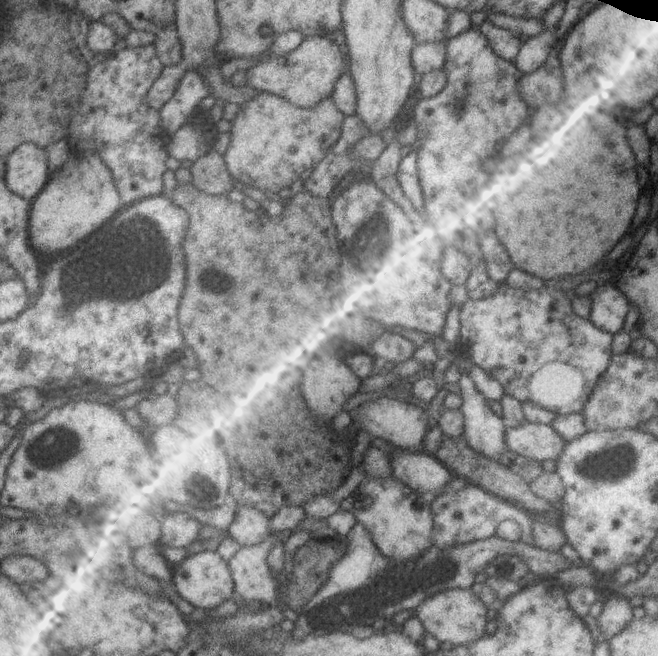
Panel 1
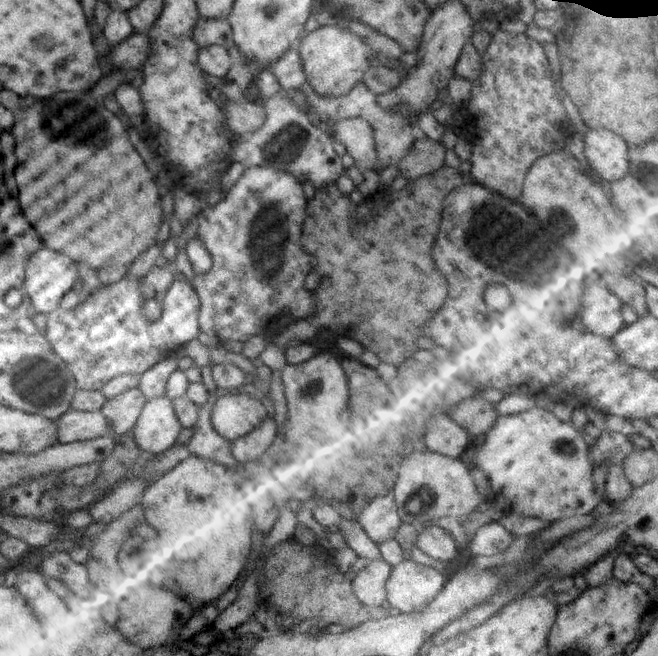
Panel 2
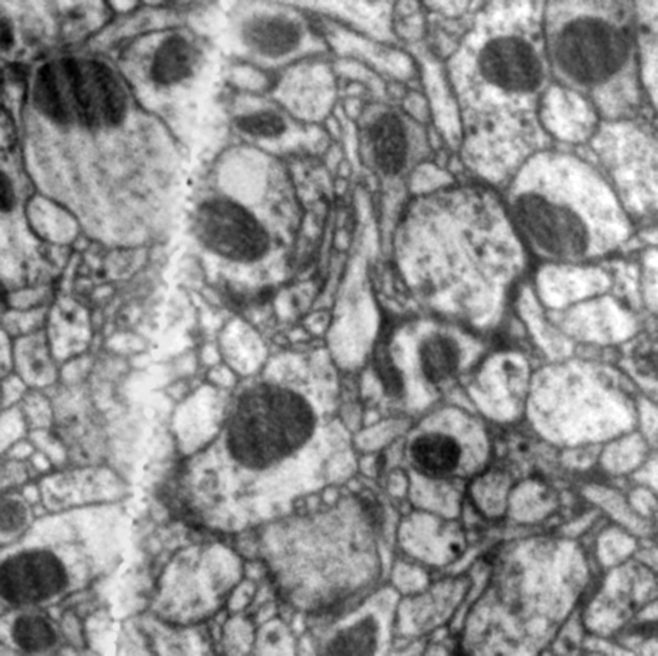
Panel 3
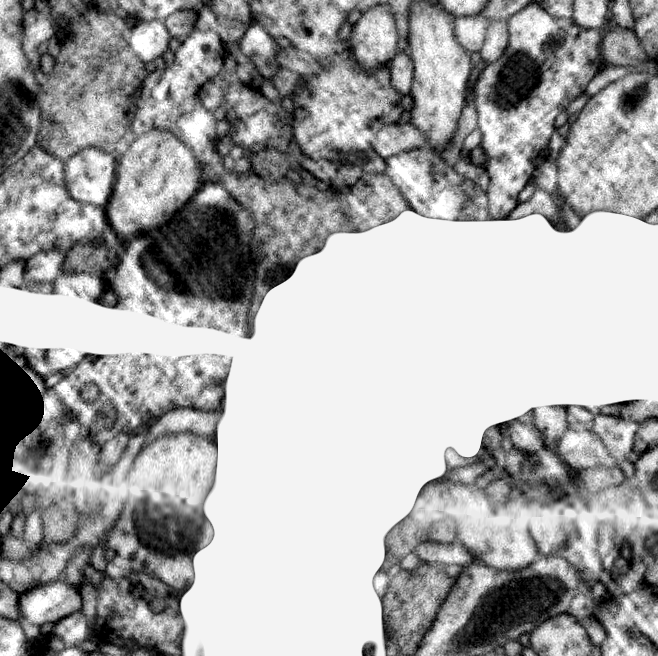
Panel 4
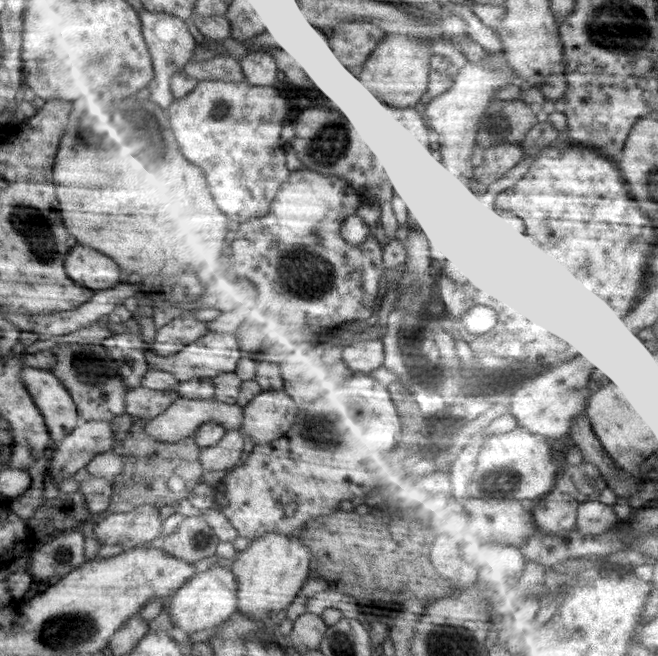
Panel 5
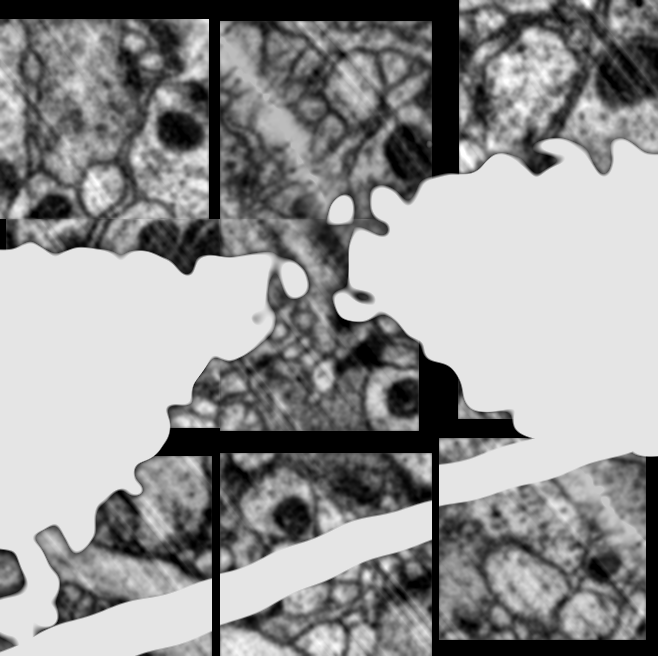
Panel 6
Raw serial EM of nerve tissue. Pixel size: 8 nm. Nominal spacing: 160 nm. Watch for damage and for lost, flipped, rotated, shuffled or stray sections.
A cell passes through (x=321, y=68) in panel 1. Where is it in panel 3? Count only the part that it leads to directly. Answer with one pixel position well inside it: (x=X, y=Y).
(x=307, y=90)

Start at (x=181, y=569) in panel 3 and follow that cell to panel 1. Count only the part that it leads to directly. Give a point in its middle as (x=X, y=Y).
(x=401, y=525)

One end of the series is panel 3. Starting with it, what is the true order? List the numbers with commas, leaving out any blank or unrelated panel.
3, 5, 6, 2, 1, 4

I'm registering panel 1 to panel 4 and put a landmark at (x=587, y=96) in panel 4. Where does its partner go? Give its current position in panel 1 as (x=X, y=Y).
(x=522, y=145)

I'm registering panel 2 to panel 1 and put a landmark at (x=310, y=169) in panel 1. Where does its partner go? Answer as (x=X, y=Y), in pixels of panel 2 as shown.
(x=331, y=144)

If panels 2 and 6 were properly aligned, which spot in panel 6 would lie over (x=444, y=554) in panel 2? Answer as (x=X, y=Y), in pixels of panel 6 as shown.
(x=287, y=613)

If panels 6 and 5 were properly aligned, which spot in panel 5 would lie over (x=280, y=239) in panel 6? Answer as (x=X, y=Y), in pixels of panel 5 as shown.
(x=517, y=182)

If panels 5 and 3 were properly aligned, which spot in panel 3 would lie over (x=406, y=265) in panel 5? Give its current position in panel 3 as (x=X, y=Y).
(x=354, y=236)

